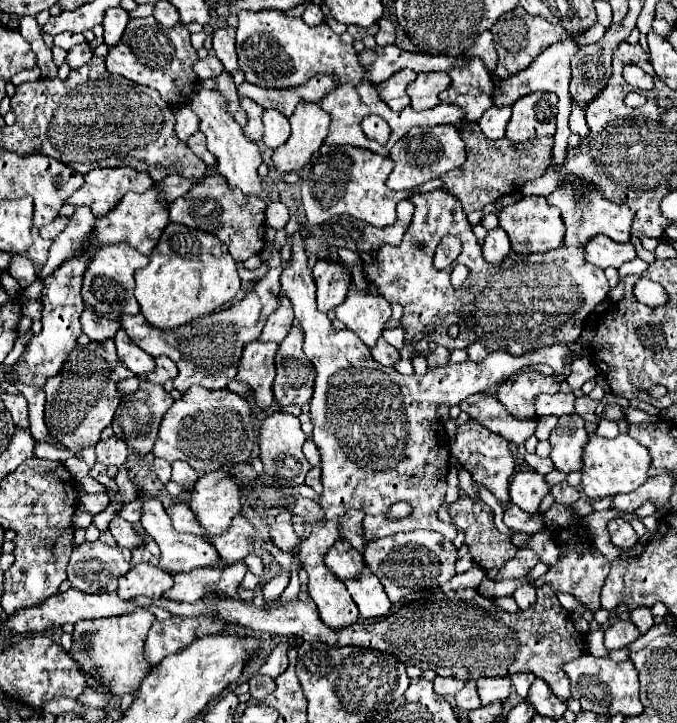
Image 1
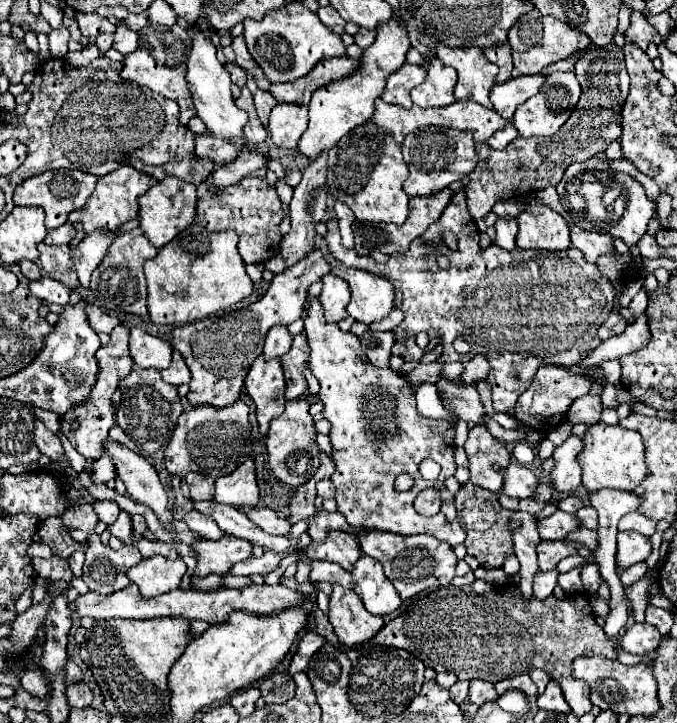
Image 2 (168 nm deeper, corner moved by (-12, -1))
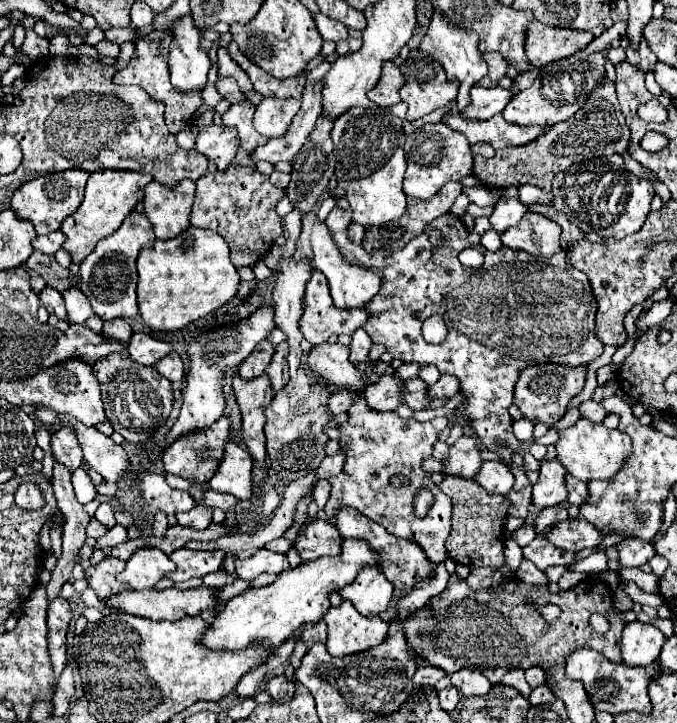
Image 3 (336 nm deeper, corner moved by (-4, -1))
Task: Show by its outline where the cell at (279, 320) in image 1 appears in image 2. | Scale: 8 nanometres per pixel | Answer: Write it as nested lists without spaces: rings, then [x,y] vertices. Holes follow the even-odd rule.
[[[276,325],[268,331],[266,335],[266,343],[264,343],[264,357],[266,359],[276,359],[282,357],[284,353],[288,353],[288,349],[292,347],[292,335],[288,333],[286,325]]]

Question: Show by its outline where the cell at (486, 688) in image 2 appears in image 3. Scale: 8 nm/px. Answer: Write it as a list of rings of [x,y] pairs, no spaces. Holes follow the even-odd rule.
[[[460,669],[460,671],[452,673],[450,679],[452,679],[452,685],[464,697],[470,697],[470,695],[486,695],[492,689],[490,681],[480,671],[474,671],[474,669]]]

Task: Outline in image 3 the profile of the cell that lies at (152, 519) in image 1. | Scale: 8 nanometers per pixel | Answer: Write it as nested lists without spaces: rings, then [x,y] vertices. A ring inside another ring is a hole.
[[[36,407],[34,417],[38,421],[42,421],[46,427],[60,423],[62,427],[70,427],[76,433],[76,439],[80,441],[84,459],[90,463],[90,467],[100,473],[104,477],[104,481],[112,481],[112,483],[120,483],[126,479],[128,475],[128,455],[126,451],[116,445],[110,437],[102,435],[98,429],[94,427],[86,427],[80,421],[76,421],[76,417],[68,417],[68,415],[56,415],[52,409],[48,407]]]

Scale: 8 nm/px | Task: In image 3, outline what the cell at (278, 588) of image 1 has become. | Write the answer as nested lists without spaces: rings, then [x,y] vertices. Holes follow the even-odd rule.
[[[312,519],[298,535],[296,549],[304,561],[312,561],[324,555],[336,557],[340,555],[342,537],[338,529],[322,519]]]

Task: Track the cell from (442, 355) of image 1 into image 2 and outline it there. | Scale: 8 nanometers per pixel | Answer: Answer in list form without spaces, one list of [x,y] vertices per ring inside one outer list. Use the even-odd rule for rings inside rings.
[[[432,361],[432,363],[420,363],[414,371],[410,371],[406,375],[406,381],[416,387],[420,381],[426,383],[436,383],[442,379],[442,363],[440,361]]]

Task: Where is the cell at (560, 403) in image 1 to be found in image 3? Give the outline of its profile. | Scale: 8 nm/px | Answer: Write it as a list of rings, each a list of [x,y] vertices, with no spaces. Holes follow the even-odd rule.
[[[594,399],[584,401],[584,403],[580,405],[580,413],[582,413],[584,419],[588,419],[588,421],[592,421],[592,423],[602,423],[604,417],[608,415],[608,411],[602,407],[602,403],[598,403],[598,401],[594,401]]]

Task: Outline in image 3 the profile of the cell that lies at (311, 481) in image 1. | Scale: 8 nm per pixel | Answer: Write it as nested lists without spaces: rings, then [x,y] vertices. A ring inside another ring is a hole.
[[[326,479],[318,481],[316,487],[314,487],[314,491],[312,491],[312,495],[314,495],[314,501],[318,503],[318,507],[324,509],[324,505],[326,505],[326,501],[330,497],[330,483]]]

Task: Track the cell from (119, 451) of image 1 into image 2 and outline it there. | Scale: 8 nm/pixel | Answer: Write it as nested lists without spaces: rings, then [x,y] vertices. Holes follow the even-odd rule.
[[[102,455],[94,461],[92,479],[94,483],[108,483],[110,479],[116,479],[116,467],[112,465],[112,459],[108,455]]]

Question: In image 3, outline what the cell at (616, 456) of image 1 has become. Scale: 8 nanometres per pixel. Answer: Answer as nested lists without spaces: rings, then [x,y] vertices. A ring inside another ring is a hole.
[[[580,419],[572,427],[566,427],[554,447],[556,457],[564,465],[564,469],[580,481],[612,479],[622,469],[632,451],[632,443],[626,433],[620,433],[618,429],[606,429],[602,423],[592,423],[588,419]]]

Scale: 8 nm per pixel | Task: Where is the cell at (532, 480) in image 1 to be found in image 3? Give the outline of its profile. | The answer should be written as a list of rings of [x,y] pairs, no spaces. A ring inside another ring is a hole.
[[[484,461],[484,465],[480,465],[480,473],[476,473],[474,481],[480,487],[484,487],[488,493],[506,495],[514,485],[514,475],[500,461]]]

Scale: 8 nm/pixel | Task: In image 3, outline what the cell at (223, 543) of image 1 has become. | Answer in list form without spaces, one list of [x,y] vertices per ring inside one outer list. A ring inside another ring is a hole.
[[[176,549],[170,553],[170,559],[176,563],[176,571],[166,575],[172,581],[188,581],[192,577],[204,577],[220,569],[224,561],[222,551],[190,551]]]

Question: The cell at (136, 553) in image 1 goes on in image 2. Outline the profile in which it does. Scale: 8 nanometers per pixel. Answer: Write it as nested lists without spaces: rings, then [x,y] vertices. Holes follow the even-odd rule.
[[[146,537],[138,539],[138,541],[136,541],[136,547],[140,549],[142,557],[154,557],[154,555],[164,555],[164,557],[168,557],[168,559],[178,557],[178,555],[174,553],[174,549],[172,549],[168,543],[150,541],[150,539],[146,539]]]

